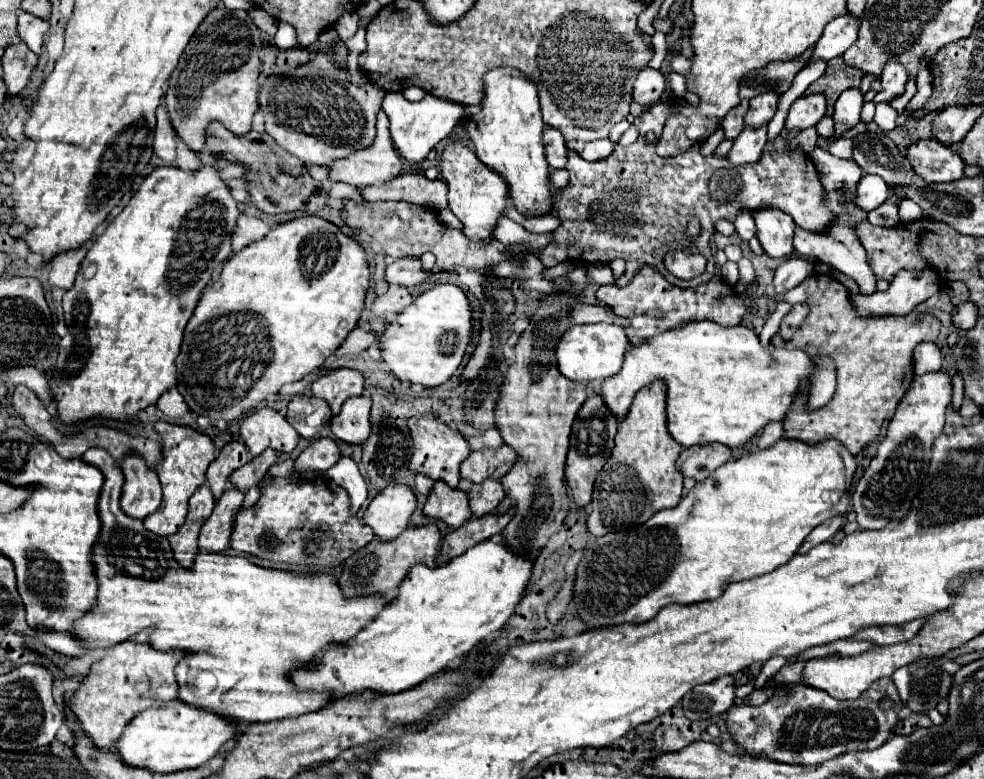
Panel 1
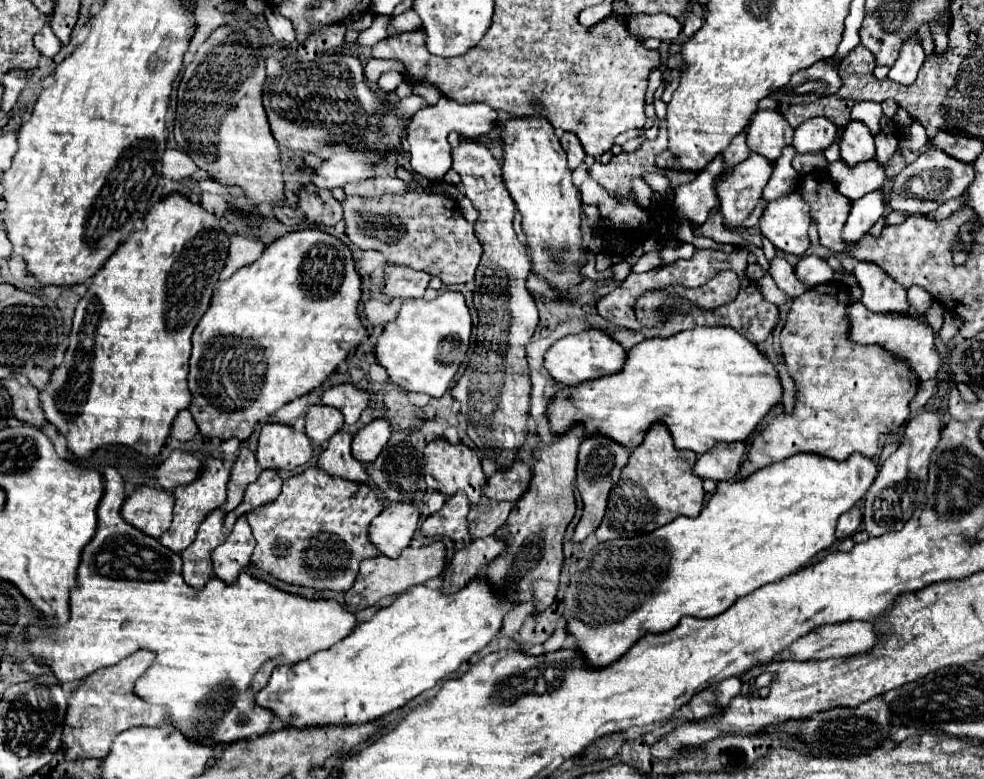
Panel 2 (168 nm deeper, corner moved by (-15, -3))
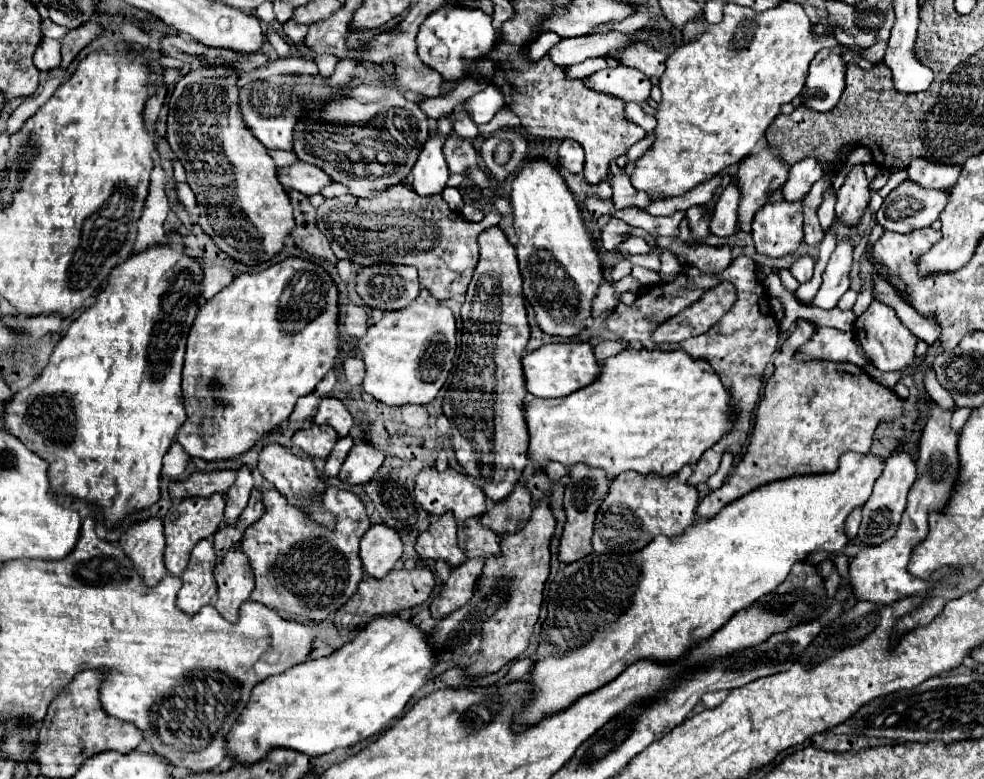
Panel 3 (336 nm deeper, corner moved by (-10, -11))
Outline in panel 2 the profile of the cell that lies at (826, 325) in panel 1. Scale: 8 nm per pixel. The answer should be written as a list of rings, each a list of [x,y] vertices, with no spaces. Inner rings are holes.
[[[829,282],[807,290],[797,296],[791,304],[791,312],[787,316],[787,324],[781,332],[781,348],[785,356],[785,366],[789,376],[795,380],[795,410],[791,414],[777,414],[767,426],[753,438],[753,446],[747,454],[747,462],[743,462],[737,478],[747,478],[753,472],[781,462],[799,452],[819,454],[833,460],[845,460],[853,452],[861,452],[873,458],[879,450],[879,436],[897,430],[901,424],[909,420],[909,402],[919,388],[917,374],[903,362],[893,360],[879,346],[859,346],[849,340],[849,320],[847,320],[847,304],[849,290],[841,282]]]

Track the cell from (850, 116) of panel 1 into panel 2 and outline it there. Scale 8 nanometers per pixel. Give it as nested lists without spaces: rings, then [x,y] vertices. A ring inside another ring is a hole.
[[[851,120],[845,126],[839,148],[841,148],[841,160],[847,166],[857,166],[861,162],[875,158],[873,136],[871,136],[869,128],[857,120]]]

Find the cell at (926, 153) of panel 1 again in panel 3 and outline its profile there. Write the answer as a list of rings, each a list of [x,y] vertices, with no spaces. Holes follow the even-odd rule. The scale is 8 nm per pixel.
[[[904,180],[900,186],[896,186],[886,198],[884,204],[880,206],[876,218],[878,224],[884,226],[886,230],[892,232],[900,232],[900,234],[908,234],[916,228],[926,228],[930,226],[934,220],[940,218],[942,210],[946,208],[950,198],[950,190],[934,190],[934,188],[922,188],[918,182],[912,180]]]

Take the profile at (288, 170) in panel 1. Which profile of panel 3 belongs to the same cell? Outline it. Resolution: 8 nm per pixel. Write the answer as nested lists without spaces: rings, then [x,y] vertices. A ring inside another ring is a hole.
[[[290,190],[288,192],[292,208],[294,208],[294,218],[296,218],[296,226],[290,232],[292,240],[296,246],[300,246],[302,250],[306,250],[310,256],[316,258],[324,258],[330,262],[336,262],[336,256],[330,248],[330,240],[322,234],[322,230],[318,228],[316,222],[316,208],[310,204],[310,200],[300,194]]]

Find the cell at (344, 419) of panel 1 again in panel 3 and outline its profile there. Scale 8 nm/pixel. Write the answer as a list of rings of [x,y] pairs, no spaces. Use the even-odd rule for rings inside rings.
[[[368,442],[354,444],[342,464],[338,478],[348,484],[366,484],[372,480],[382,462],[384,462],[384,452],[380,448]]]

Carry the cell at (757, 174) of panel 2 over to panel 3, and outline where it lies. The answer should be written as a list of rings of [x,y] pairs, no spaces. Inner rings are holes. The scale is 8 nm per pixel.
[[[734,178],[728,186],[724,186],[716,208],[714,208],[714,218],[710,222],[710,230],[716,236],[732,236],[734,234],[734,226],[738,222],[738,204],[742,200],[742,190],[738,184],[738,178]]]

